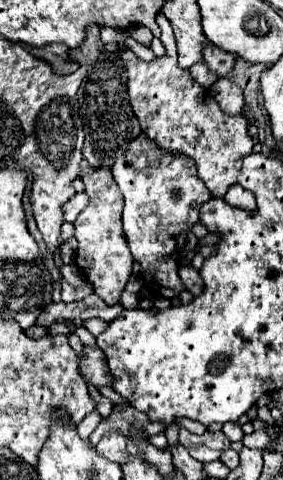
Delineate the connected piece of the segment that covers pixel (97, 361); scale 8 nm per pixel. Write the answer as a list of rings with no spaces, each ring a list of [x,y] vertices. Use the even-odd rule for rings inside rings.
[[[85,346],[85,356],[81,358],[81,374],[87,382],[95,386],[105,386],[113,382],[107,362],[105,362],[105,354],[99,348]]]

